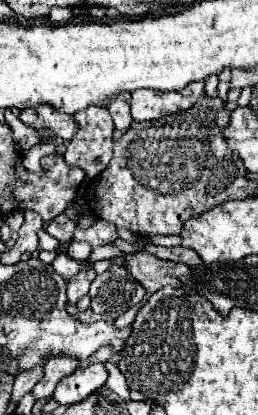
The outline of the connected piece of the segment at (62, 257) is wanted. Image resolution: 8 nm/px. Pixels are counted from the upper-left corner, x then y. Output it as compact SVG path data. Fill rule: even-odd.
M60 252L60 254L54 258L52 268L54 268L62 278L66 278L66 280L68 280L68 278L72 278L72 276L76 276L76 274L80 272L82 262L76 262L76 260L72 260L68 254Z

